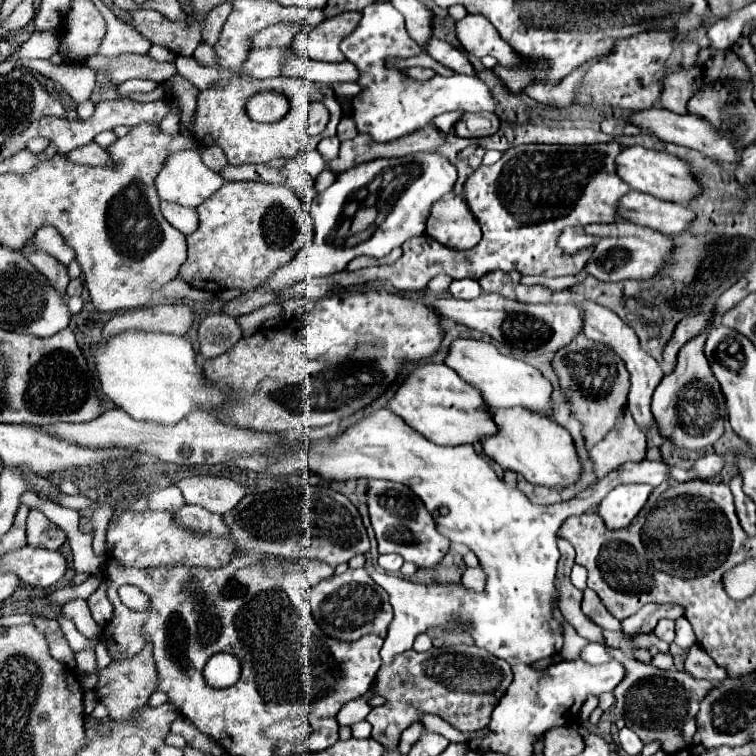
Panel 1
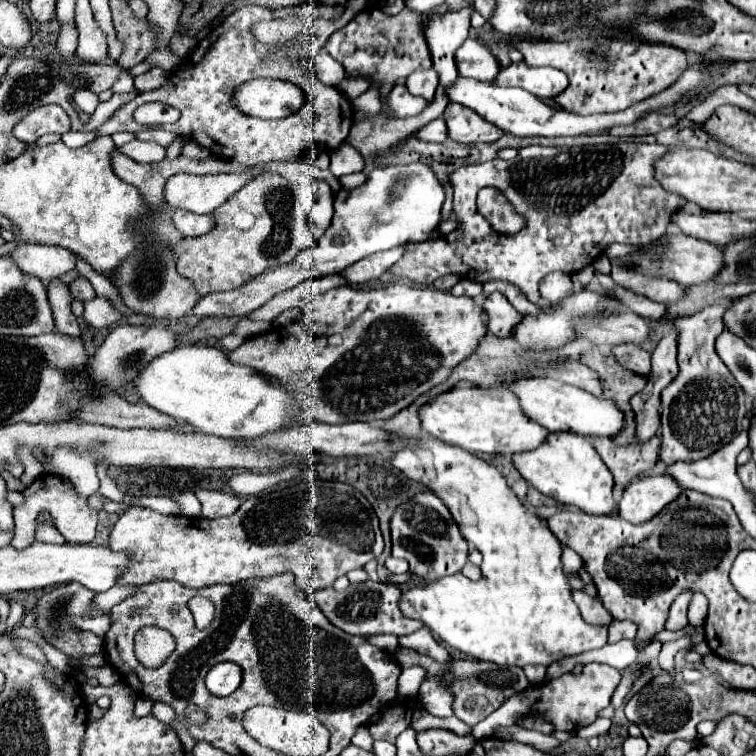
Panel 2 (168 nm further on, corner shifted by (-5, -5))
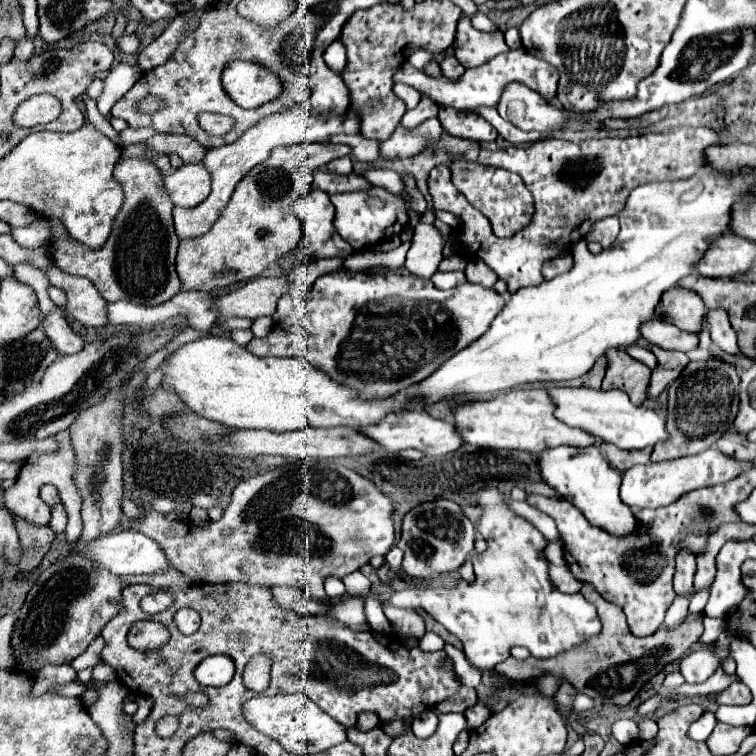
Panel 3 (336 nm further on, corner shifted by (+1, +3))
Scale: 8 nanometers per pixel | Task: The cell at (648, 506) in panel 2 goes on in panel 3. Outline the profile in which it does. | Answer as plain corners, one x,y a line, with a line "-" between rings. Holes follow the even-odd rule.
714,448
706,450
702,454
696,454
696,456
684,456
684,458
668,460
668,462
638,464
638,466
632,466
630,470
624,472
622,486
620,486
620,498
628,506
660,508
660,506
672,504
674,500
678,500
680,496
684,496
696,488
706,488
706,486
734,480
736,476
744,474
750,468
754,468
754,462
736,460
736,458
732,458
720,450
714,450

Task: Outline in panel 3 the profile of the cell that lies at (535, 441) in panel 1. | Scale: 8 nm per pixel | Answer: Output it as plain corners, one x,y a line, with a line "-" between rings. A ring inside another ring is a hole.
596,446
584,450
588,456
578,456
578,448
552,448
548,452
538,454
540,472
546,484
550,484
558,494
562,494
566,500
570,500
588,520
592,526
604,528
612,536
628,536
636,534
640,530
640,524
636,524
636,516
632,508
628,508
618,494
622,476
606,462
606,458
600,454

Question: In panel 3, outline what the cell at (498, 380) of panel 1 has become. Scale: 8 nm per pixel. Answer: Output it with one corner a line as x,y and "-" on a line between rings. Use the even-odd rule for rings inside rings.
552,388
552,400
556,402
556,418
568,426
582,428
592,436
610,442
624,450
640,450
668,440
666,418
646,406
636,406
620,390
592,390
592,388

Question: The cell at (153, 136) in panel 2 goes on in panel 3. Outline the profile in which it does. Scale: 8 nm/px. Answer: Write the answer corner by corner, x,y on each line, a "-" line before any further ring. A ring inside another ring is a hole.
126,128
122,130
118,136
120,136
120,144
136,144
136,142
144,142
144,138
152,138
156,132
154,130
148,130
148,128

